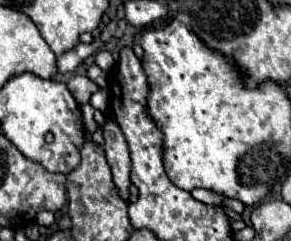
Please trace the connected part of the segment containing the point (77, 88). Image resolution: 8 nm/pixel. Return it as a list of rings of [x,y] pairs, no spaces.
[[[74,75],[74,77],[68,81],[66,87],[72,91],[74,99],[76,99],[80,105],[88,103],[88,101],[90,101],[90,95],[98,91],[98,85],[96,85],[94,81],[90,81],[86,75]]]

